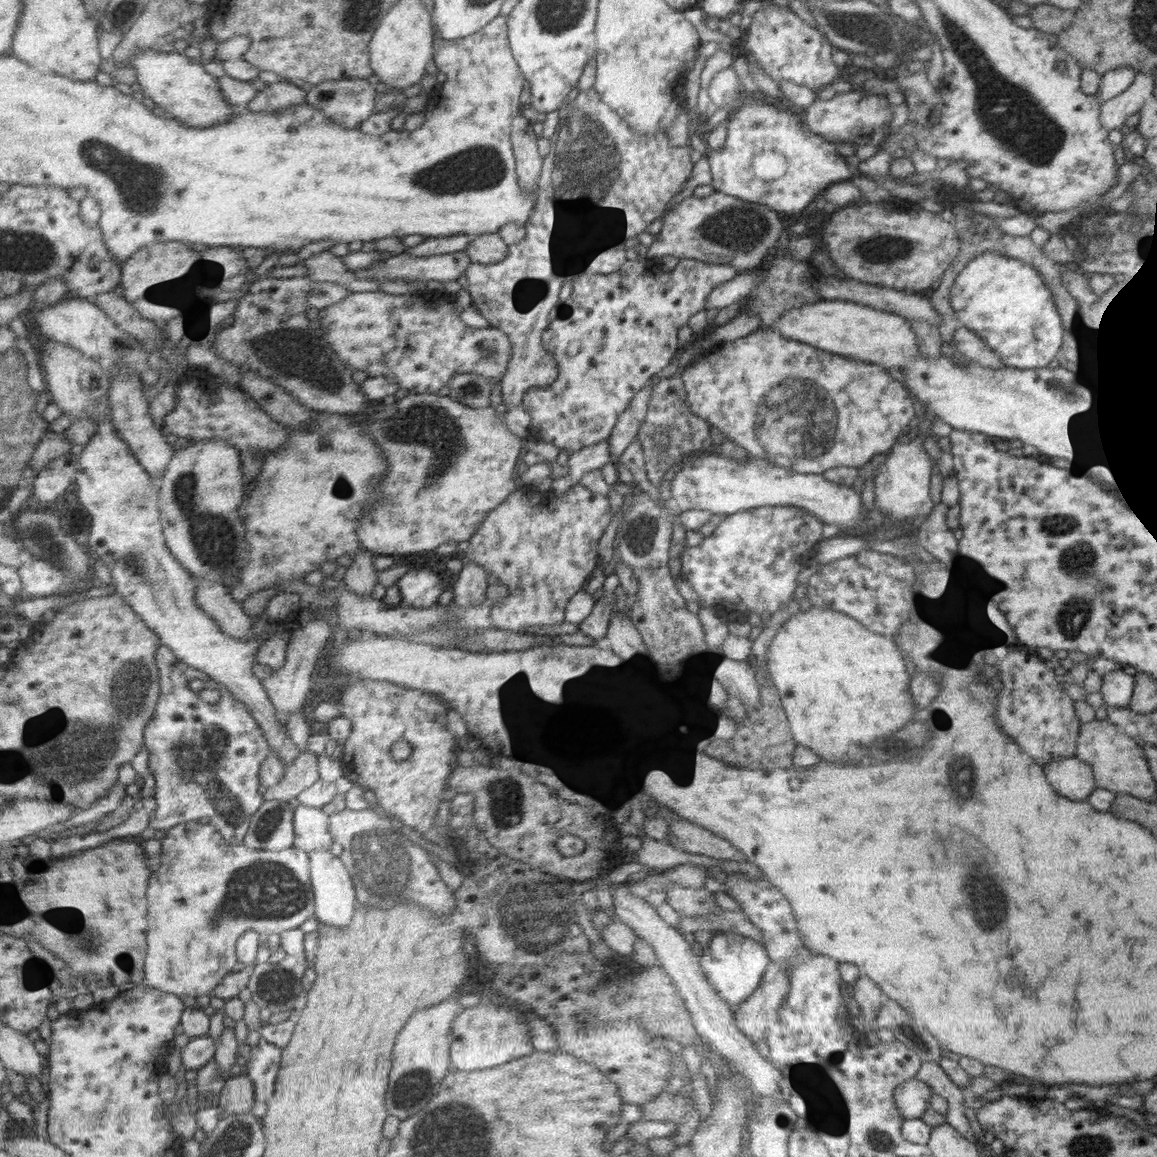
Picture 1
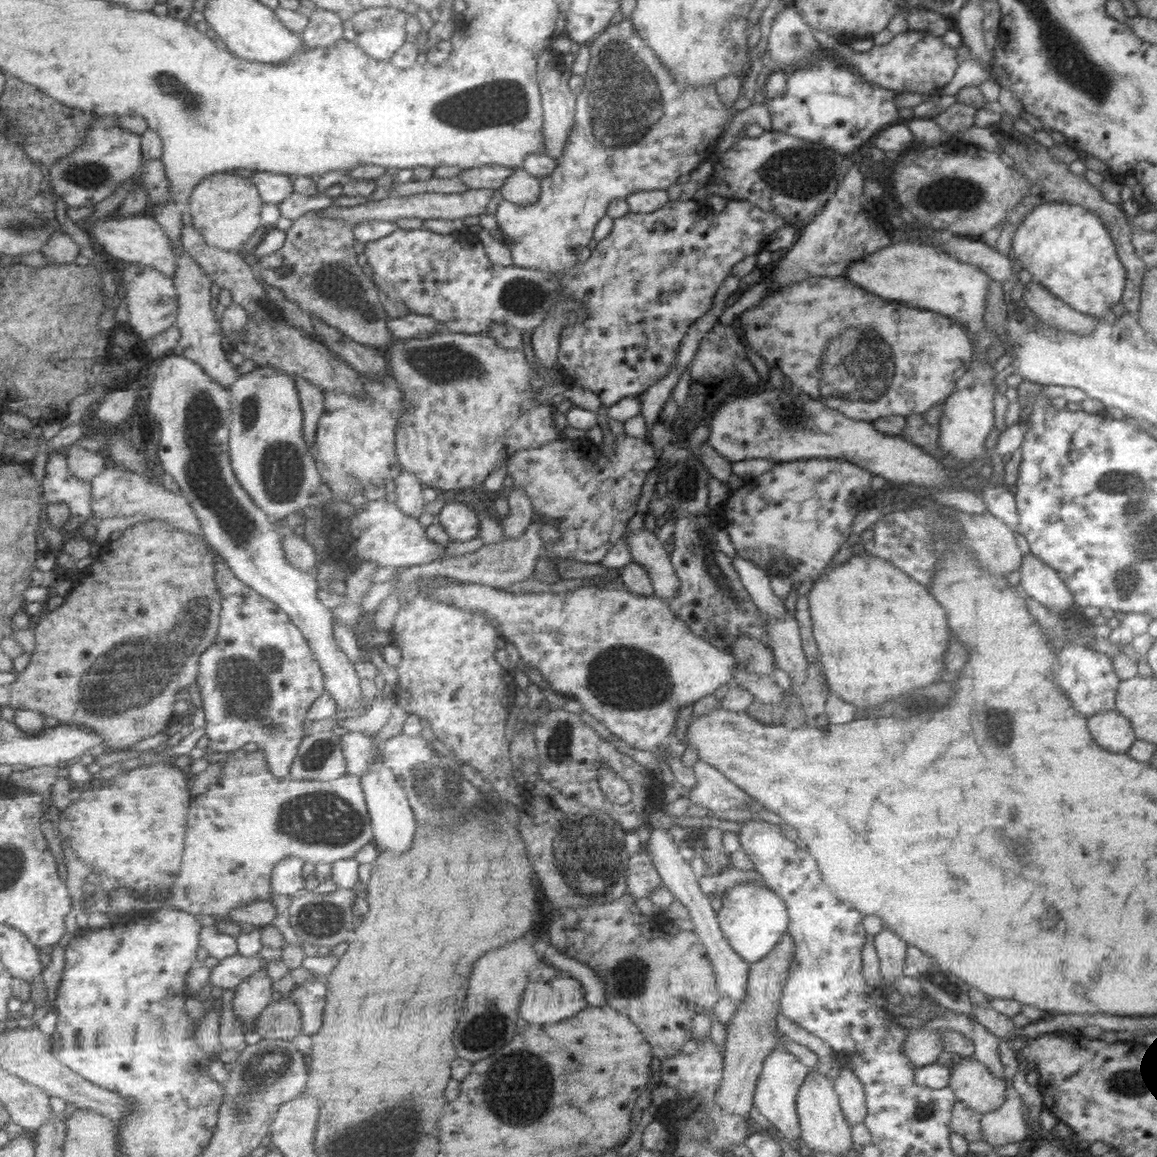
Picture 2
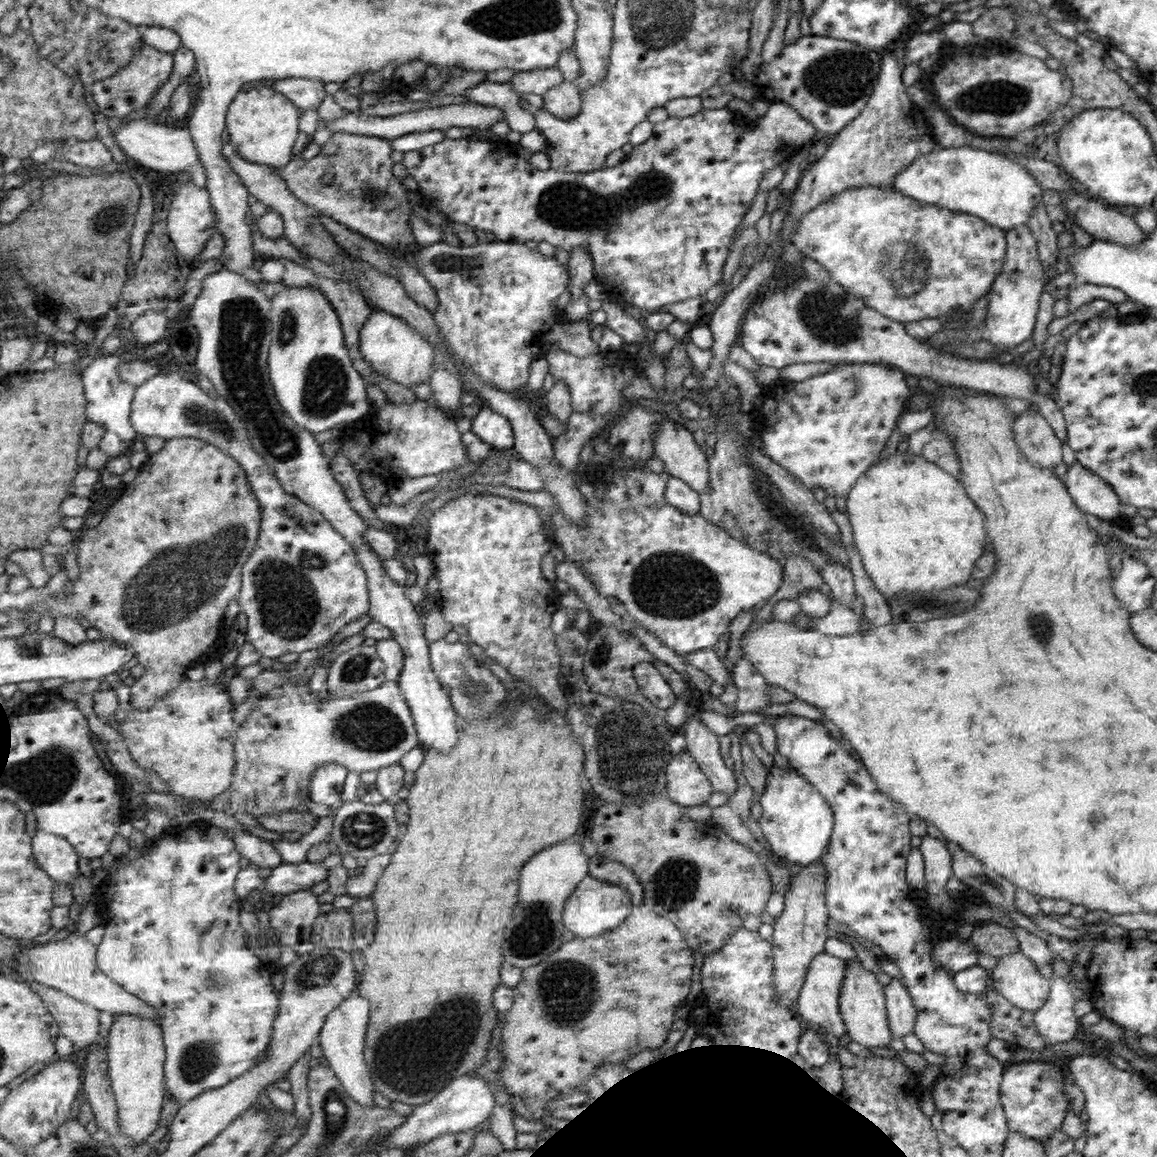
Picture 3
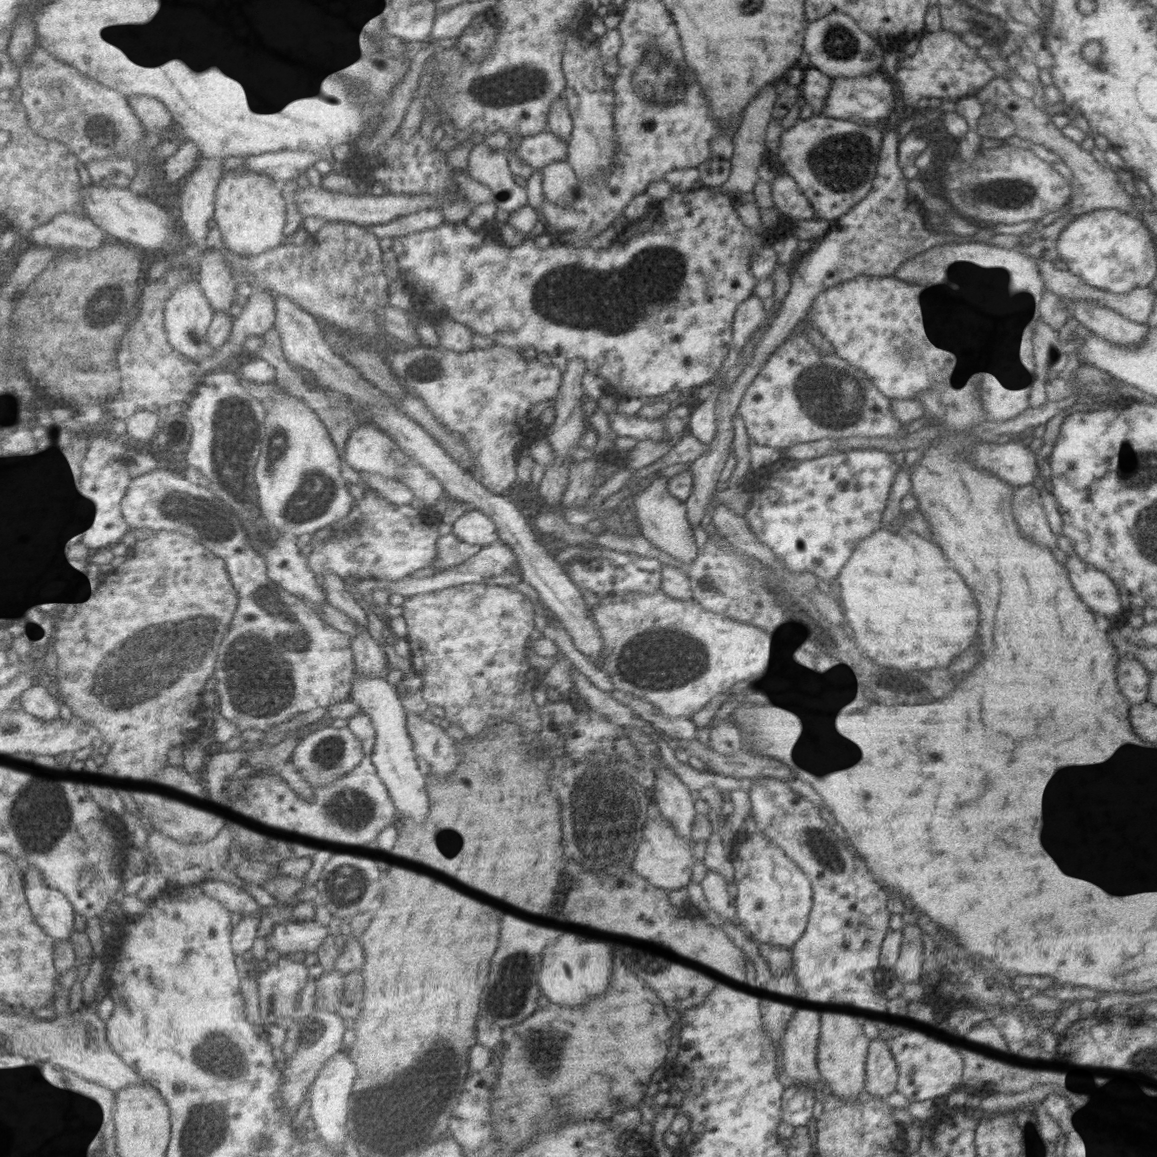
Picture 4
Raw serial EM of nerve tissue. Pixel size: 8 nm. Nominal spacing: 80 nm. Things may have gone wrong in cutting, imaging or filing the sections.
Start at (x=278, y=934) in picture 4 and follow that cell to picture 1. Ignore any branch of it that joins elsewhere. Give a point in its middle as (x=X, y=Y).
(x=198, y=1053)

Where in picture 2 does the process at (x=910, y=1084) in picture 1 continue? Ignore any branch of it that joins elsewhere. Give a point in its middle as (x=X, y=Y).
(x=922, y=1047)

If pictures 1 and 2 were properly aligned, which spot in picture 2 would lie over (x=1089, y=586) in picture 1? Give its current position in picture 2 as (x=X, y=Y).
(x=1145, y=545)

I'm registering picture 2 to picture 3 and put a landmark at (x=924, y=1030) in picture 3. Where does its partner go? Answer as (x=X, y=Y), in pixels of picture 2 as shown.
(x=876, y=1126)

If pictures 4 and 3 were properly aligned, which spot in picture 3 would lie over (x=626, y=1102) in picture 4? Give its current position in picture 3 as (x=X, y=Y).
(x=647, y=1033)

